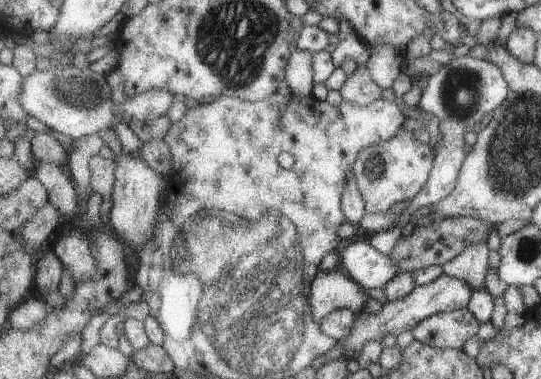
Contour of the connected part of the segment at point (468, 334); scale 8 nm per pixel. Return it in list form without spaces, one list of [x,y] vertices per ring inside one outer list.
[[[470,308],[454,310],[453,312],[442,312],[424,320],[417,328],[414,328],[415,339],[424,344],[430,344],[436,348],[463,350],[470,338],[480,333],[483,323],[477,318]]]

